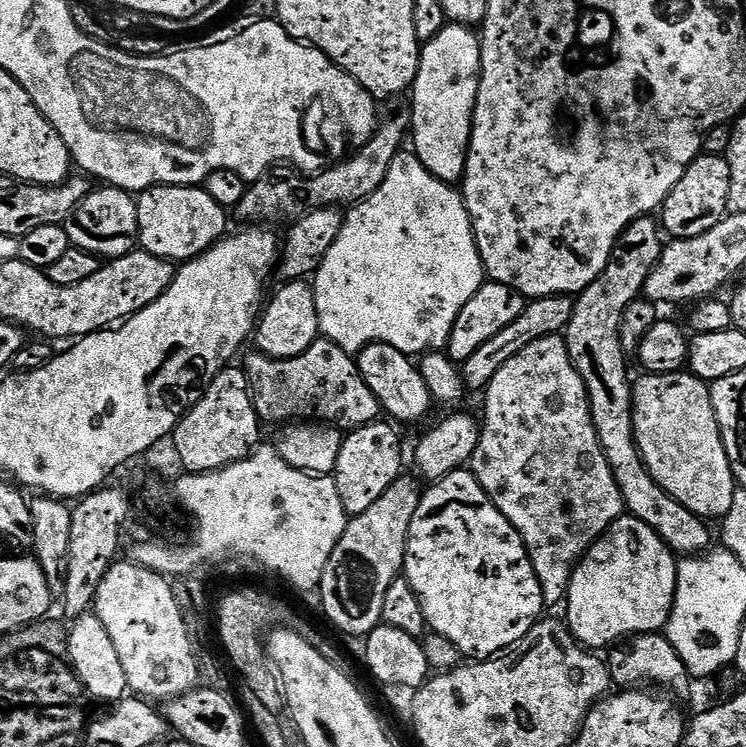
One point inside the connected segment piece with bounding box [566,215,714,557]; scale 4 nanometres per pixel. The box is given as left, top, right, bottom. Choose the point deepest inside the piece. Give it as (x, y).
(593, 334)

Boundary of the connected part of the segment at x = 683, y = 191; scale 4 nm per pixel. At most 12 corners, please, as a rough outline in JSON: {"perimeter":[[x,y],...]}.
{"perimeter":[[697,156],[670,190],[658,220],[685,240],[728,212],[724,156]]}

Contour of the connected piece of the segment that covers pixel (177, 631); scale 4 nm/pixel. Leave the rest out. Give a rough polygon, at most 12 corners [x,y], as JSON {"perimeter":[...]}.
{"perimeter":[[112,564],[96,590],[129,689],[197,687],[197,649],[171,583]]}

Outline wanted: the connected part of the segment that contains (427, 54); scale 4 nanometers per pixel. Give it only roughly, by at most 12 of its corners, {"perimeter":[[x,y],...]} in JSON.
{"perimeter":[[445,23],[420,50],[411,147],[451,185],[464,174],[479,35]]}

